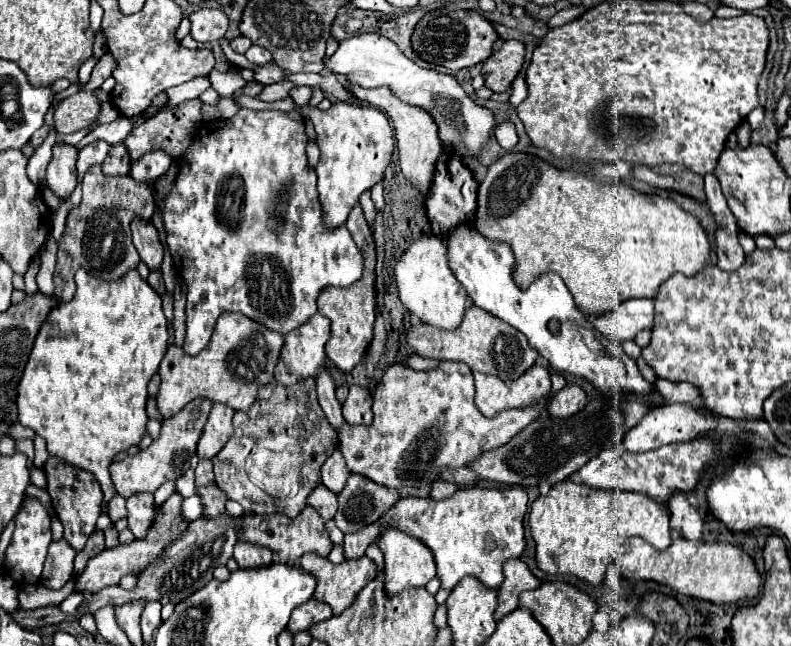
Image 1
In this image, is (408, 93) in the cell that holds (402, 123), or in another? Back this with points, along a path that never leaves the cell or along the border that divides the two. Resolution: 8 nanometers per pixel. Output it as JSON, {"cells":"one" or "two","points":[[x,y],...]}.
{"cells":"two","points":[[348,82],[351,85],[359,85],[359,87],[364,88],[389,88],[397,99],[400,99],[407,105],[420,107],[426,115]]}

